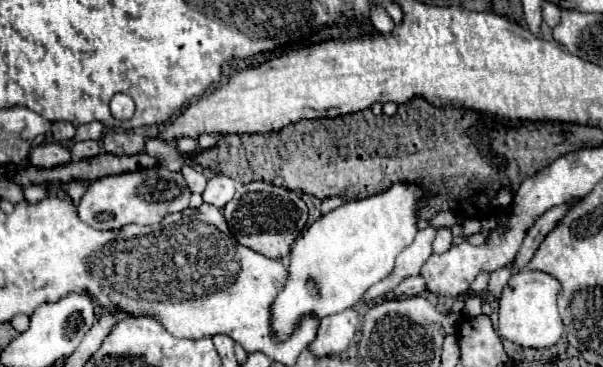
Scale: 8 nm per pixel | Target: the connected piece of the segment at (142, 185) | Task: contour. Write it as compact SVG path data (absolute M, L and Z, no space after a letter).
M154 166L136 172L106 176L104 180L94 180L80 200L78 210L80 220L96 230L120 230L126 224L156 224L166 214L186 210L190 194L192 192L180 172L170 172L164 166Z

